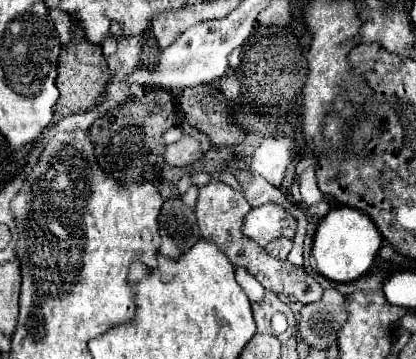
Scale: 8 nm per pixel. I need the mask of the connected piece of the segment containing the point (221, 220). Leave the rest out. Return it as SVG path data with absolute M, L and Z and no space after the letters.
M212 180L206 186L200 186L198 192L198 200L196 200L196 208L194 208L194 216L196 216L196 224L200 228L200 236L206 240L212 240L220 252L224 252L228 256L228 260L236 266L246 268L264 288L282 294L282 296L294 296L298 302L302 304L310 304L310 302L318 302L322 298L324 288L310 276L304 272L304 268L294 268L290 262L282 262L278 258L272 258L264 252L264 248L260 248L254 240L248 240L242 234L242 222L244 216L248 214L250 204L246 202L244 194L230 188L224 182Z

